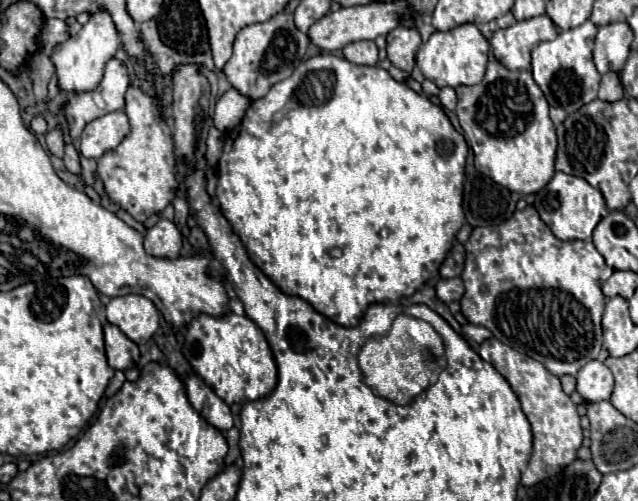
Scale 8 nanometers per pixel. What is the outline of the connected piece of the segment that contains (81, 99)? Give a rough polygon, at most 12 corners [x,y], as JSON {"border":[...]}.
{"border":[[112,58],[96,90],[70,96],[64,106],[72,138],[88,122],[122,110],[130,78]]}

